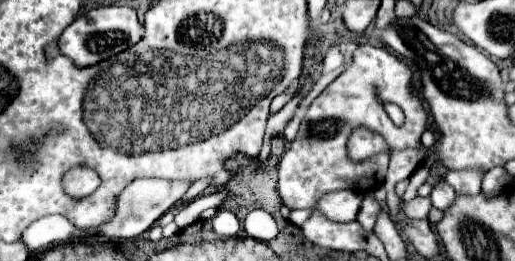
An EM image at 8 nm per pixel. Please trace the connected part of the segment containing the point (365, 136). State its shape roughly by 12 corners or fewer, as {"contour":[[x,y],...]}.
{"contour":[[356,129],[348,141],[354,161],[390,151],[384,139],[368,129]]}

